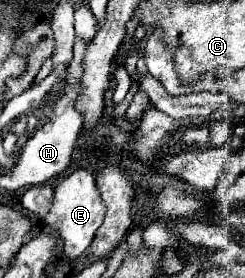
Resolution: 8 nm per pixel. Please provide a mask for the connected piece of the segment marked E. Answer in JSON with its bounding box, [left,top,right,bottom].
[43,169,107,259]

